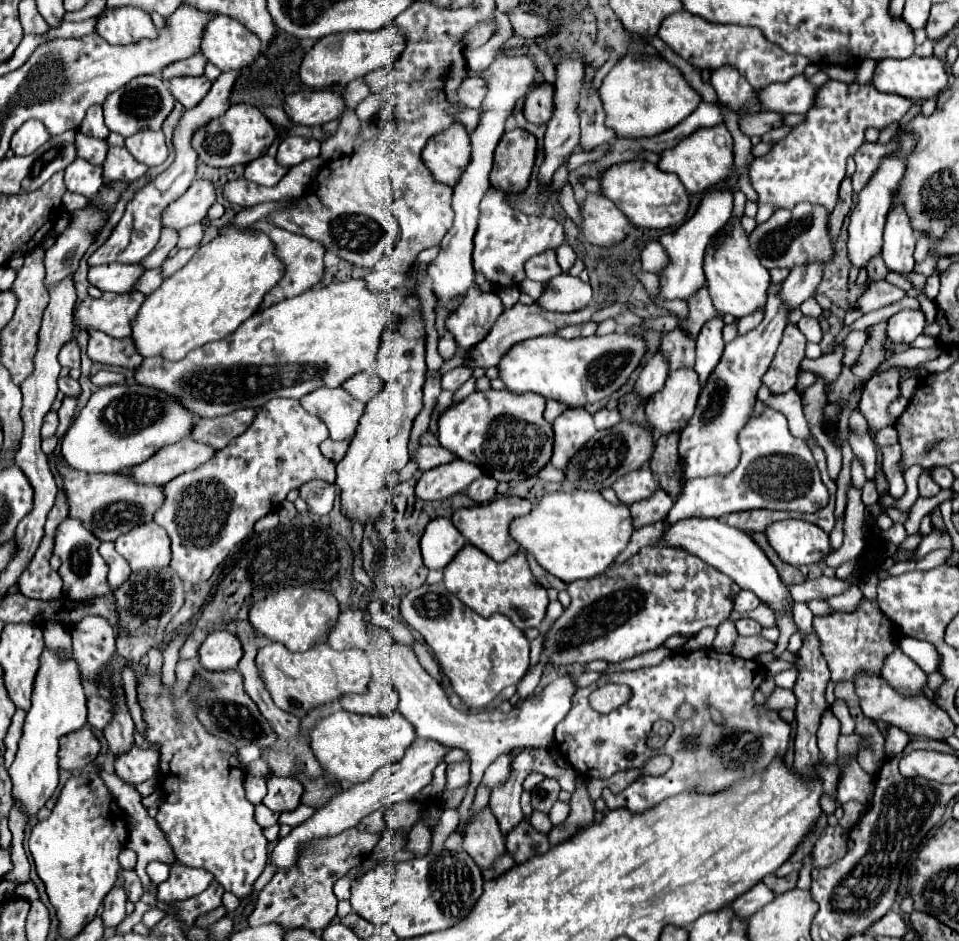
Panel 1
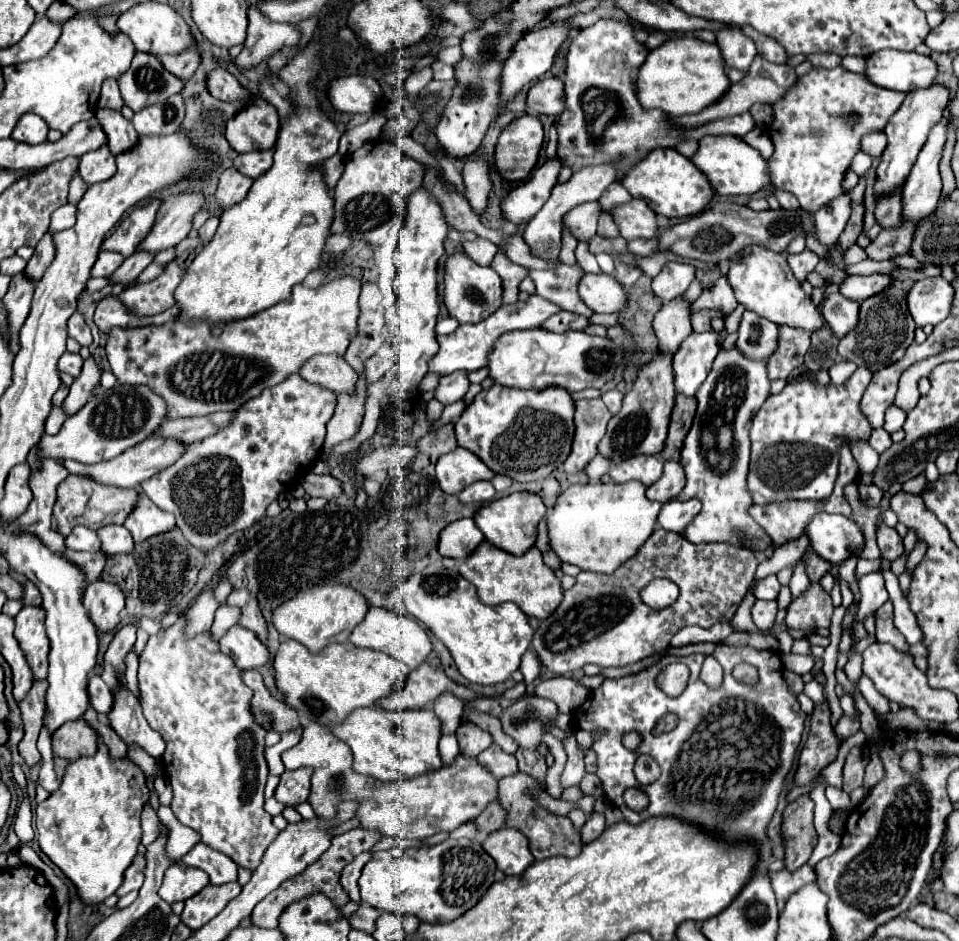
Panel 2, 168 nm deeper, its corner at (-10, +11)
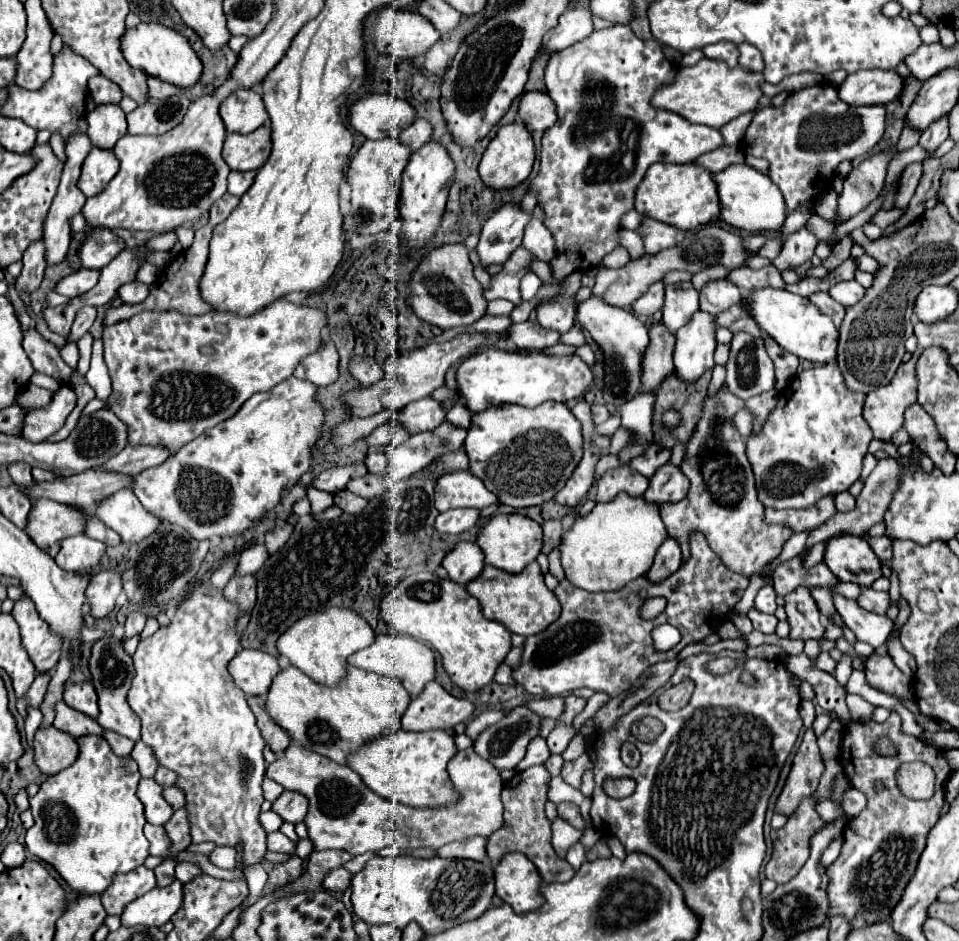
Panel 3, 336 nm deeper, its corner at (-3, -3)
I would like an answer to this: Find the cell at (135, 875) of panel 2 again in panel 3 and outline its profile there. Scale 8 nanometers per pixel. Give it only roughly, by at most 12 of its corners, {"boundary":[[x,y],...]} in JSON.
{"boundary":[[148,867],[118,873],[102,893],[108,915],[156,887]]}

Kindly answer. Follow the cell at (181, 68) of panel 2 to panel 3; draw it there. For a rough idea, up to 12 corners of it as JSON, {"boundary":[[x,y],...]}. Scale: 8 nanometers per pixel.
{"boundary":[[148,77],[148,99],[168,99],[178,87]]}

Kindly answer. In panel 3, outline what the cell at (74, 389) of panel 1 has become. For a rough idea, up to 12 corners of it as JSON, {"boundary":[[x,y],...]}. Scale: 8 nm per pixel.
{"boundary":[[36,329],[24,331],[22,347],[36,371],[70,383],[70,369],[56,345]]}

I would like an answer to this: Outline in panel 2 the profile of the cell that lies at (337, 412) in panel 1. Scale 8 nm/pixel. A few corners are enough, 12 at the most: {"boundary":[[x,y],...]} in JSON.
{"boundary":[[313,357],[299,375],[335,395],[353,395],[359,375],[341,357]]}

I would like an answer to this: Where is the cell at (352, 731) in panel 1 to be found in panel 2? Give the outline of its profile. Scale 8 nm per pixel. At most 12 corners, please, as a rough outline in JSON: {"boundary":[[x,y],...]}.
{"boundary":[[361,707],[331,733],[353,769],[405,781],[441,767],[431,707]]}

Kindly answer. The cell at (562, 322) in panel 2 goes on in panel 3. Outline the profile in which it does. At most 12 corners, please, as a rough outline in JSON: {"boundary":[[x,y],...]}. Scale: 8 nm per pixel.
{"boundary":[[532,321],[512,323],[506,335],[518,349],[556,345],[560,333]]}

